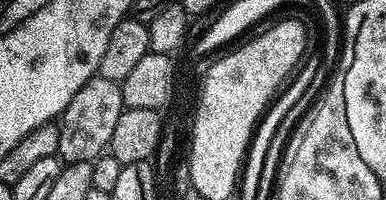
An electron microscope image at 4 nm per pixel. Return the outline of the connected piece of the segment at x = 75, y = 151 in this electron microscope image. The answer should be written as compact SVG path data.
M99 75L93 76L80 87L59 117L57 124L59 144L56 155L65 164L75 162L92 164L108 149L111 134L115 130L115 122L119 122L119 114L124 108L120 83Z

